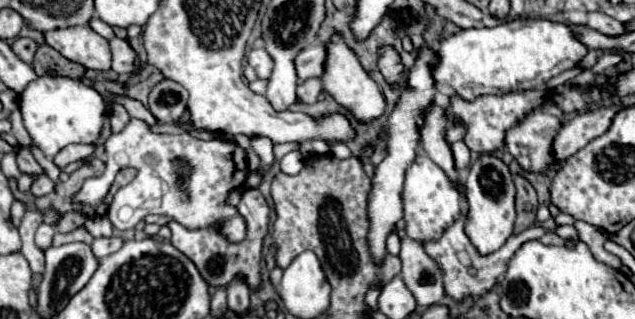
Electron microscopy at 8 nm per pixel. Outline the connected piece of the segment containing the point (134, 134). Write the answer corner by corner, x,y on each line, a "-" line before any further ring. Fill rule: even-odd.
131,119
123,131
113,133
105,141
105,173
103,179
87,179
83,183
85,189
97,189
97,183
105,183
107,177
113,179
117,171
125,167
135,167
137,175
135,179
121,187
111,203
109,209
109,221
115,229
127,231
133,229
139,221
143,221
147,215
167,215
173,221
181,223
187,229
219,229
223,237
231,243
243,241
247,235
247,223
243,217
239,217
239,211
235,205
227,205
227,199
233,189
241,187
247,181
249,167
247,167
247,155
245,149
241,149
235,141
229,139
211,139
203,141
189,133
181,135
169,135
169,133
153,133
151,127
141,119
-
177,159
185,159
193,175
189,181
179,183
177,175

